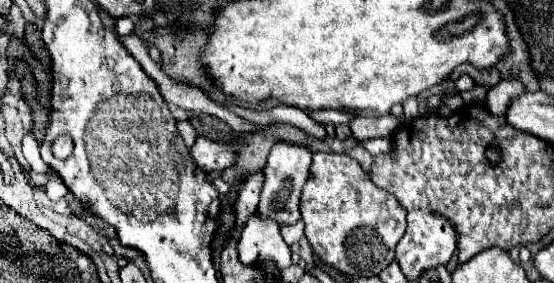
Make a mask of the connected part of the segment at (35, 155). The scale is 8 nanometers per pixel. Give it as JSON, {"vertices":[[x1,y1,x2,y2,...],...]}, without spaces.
{"vertices":[[31,132,25,134,25,138,23,138,23,156,29,162,29,168,33,172,47,172,49,166,41,160,41,152,39,150,41,150,41,144,35,138,35,134,31,134]]}

